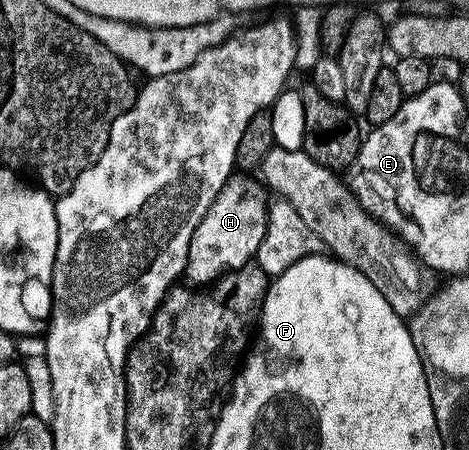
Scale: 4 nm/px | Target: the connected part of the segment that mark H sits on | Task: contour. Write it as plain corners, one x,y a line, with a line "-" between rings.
231,176
226,180
211,208
207,208
203,220
199,220
199,228
195,228
191,236
184,277
190,278
197,285
194,287
208,287
222,276
240,271
237,270
240,266
245,266
248,262
250,265
263,238
267,213
266,187
256,177
237,177

